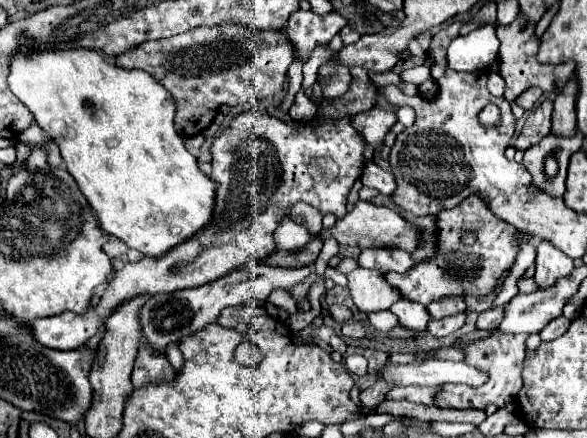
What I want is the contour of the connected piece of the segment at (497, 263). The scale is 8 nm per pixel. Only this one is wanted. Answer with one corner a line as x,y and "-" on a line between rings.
468,197
458,207
438,213
440,253
436,259
418,263
410,273
386,273
386,281
394,285
402,297
428,305
438,297
448,295
488,295
494,285
514,263
518,243
514,241
514,227
490,213
480,197

